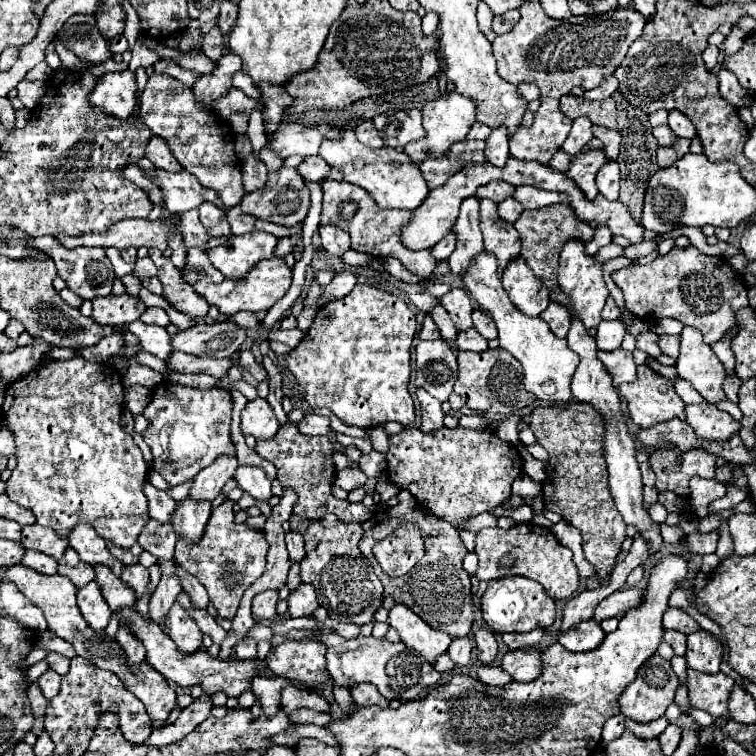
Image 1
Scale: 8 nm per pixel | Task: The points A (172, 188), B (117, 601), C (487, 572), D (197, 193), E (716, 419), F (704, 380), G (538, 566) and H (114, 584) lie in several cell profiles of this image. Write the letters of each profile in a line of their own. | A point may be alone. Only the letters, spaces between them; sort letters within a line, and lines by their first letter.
A D
B H
C G
E
F

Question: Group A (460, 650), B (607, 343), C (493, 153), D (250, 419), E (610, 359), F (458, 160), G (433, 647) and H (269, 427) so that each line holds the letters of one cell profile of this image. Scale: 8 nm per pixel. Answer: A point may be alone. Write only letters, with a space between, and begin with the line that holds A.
A
B
C
D H
E
F
G

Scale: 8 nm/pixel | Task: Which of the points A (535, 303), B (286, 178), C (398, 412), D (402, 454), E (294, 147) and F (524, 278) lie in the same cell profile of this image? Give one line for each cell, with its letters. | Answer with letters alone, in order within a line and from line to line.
A F
B
C
D
E

